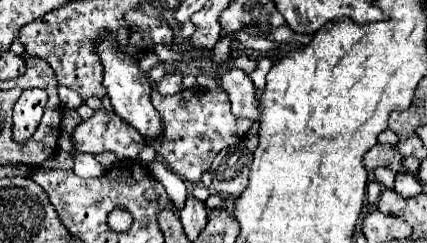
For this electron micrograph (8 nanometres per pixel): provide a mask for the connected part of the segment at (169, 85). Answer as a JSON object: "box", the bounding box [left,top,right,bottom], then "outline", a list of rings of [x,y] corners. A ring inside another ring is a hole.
{"box":[157,72,183,96],"outline":[[[171,72],[157,84],[157,90],[163,92],[165,96],[169,96],[173,92],[181,92],[181,80],[183,80],[181,72]]]}

